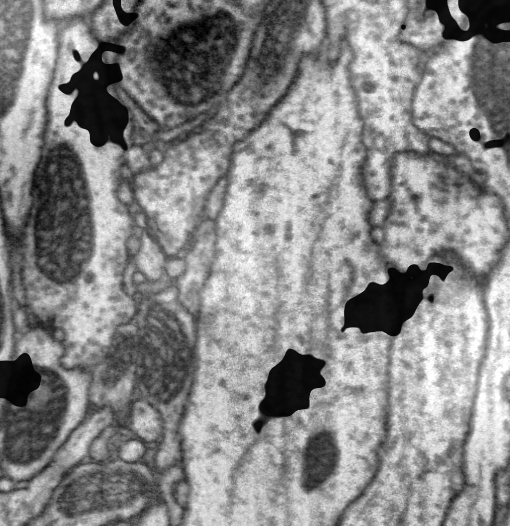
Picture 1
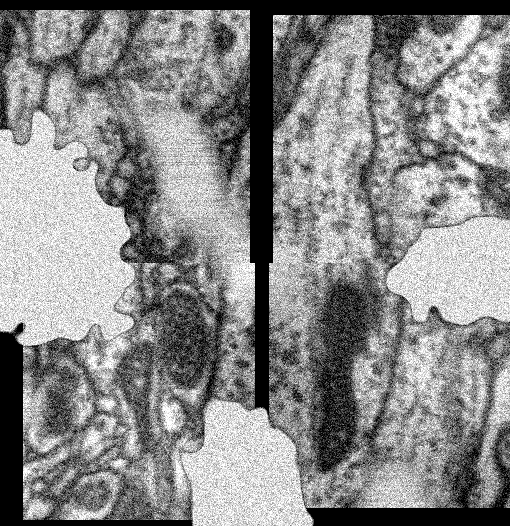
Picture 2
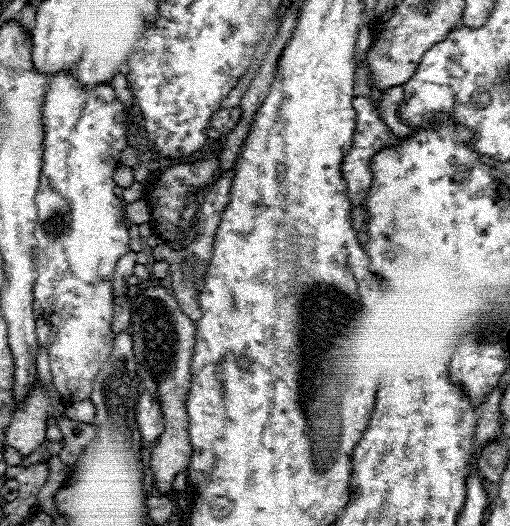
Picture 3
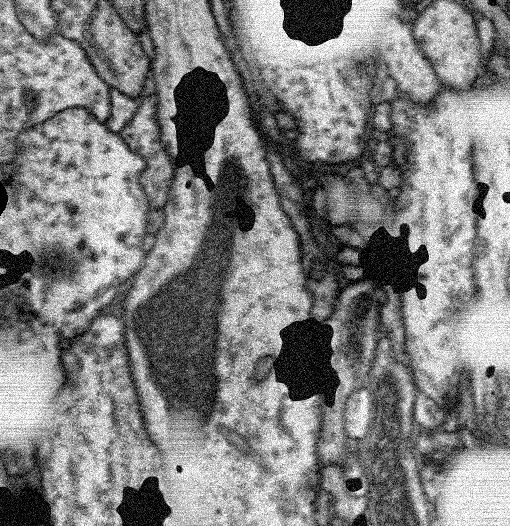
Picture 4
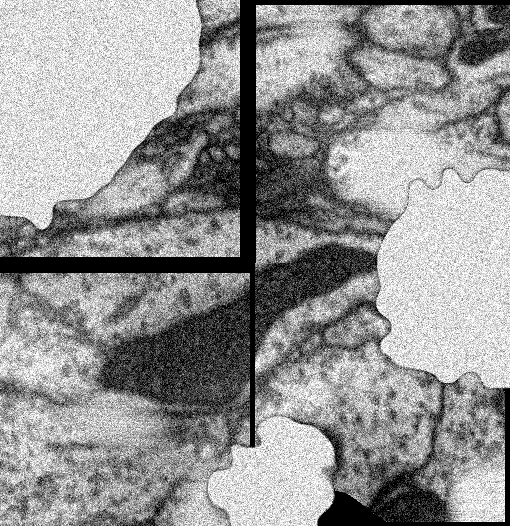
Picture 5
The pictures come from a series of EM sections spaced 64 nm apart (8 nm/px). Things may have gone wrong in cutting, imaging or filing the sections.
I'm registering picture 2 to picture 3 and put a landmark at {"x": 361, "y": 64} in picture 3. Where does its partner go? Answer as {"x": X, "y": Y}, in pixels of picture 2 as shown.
{"x": 379, "y": 78}

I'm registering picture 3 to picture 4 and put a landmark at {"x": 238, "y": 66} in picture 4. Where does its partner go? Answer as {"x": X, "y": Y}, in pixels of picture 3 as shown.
{"x": 271, "y": 66}

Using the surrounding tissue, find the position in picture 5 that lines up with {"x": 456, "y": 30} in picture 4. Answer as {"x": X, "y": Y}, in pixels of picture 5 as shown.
{"x": 434, "y": 16}

